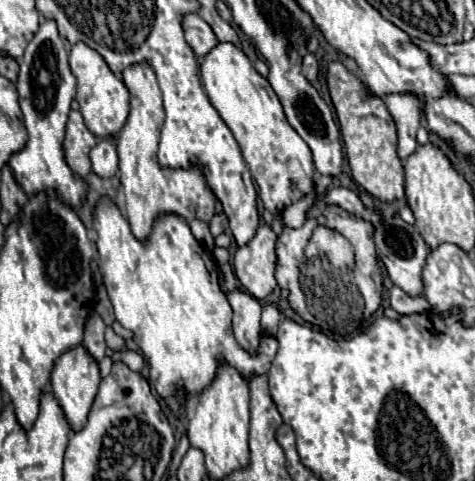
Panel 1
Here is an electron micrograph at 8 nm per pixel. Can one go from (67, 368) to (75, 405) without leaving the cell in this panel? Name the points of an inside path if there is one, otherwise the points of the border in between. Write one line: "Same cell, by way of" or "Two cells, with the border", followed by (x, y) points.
Same cell, by way of (78, 405)

